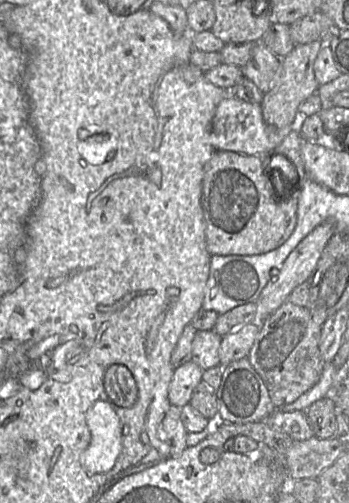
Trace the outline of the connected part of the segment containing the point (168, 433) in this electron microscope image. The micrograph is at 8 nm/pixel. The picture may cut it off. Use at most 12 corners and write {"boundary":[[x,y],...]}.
{"boundary":[[171,405],[158,426],[170,457],[187,447],[180,409]]}

